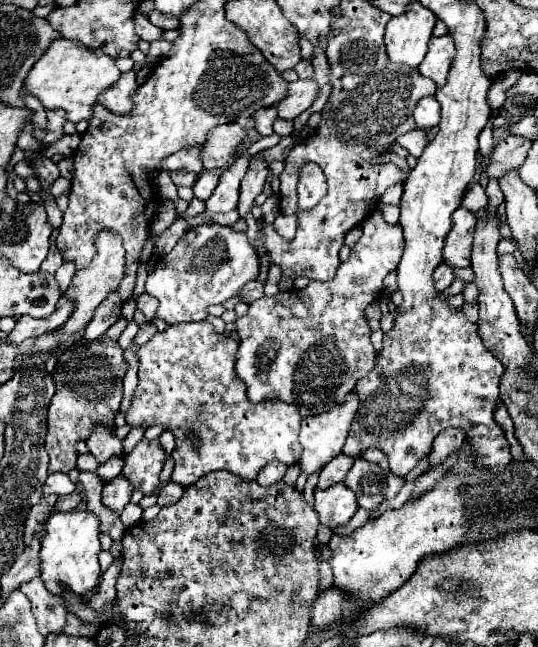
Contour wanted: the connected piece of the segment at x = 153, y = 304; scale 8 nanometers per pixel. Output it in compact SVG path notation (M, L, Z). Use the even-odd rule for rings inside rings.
M143 292L139 298L137 298L137 308L147 316L147 320L151 322L155 318L155 310L157 310L157 298L153 298L151 294Z

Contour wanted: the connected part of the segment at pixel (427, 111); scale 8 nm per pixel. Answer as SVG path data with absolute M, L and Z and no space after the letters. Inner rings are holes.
M425 96L417 102L415 106L415 122L417 122L417 128L431 128L431 126L437 126L439 120L441 120L441 106L439 102L433 98L433 96Z

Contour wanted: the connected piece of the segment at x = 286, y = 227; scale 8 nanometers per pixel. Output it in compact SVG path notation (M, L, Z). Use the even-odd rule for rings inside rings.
M293 214L293 216L277 216L275 220L275 230L285 238L285 240L293 240L295 236L295 230L297 230L297 224L299 224L299 216Z

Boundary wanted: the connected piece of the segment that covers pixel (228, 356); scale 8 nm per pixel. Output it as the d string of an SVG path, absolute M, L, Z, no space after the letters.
M191 322L169 326L163 334L155 334L147 344L137 350L139 356L139 386L133 394L131 406L127 410L129 426L165 426L175 436L175 470L171 480L185 486L195 484L201 476L213 470L227 470L241 476L243 480L255 480L259 470L271 462L279 460L283 464L297 464L301 446L297 434L301 428L301 418L295 404L285 402L261 402L251 404L245 396L245 386L235 376L235 354L237 340L217 334L211 322Z

